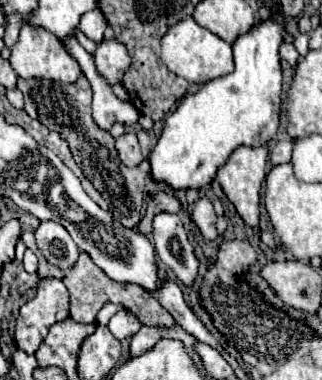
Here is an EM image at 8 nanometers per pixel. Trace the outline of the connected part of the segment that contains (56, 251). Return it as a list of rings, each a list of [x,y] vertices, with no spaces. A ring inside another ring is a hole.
[[[42,221],[40,227],[36,229],[36,245],[46,257],[48,263],[60,267],[60,269],[70,269],[78,261],[80,249],[68,235],[68,231],[56,223],[56,221]]]

